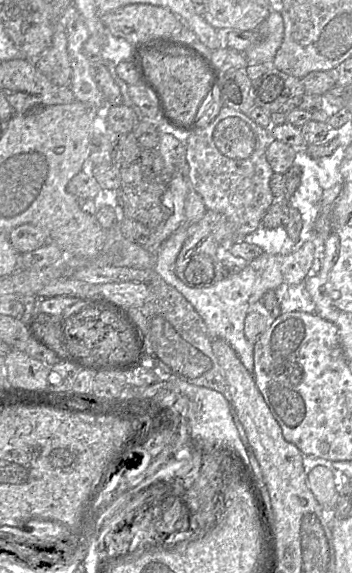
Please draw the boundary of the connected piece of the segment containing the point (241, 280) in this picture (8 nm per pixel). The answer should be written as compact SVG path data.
M188 224L181 225L156 252L153 270L167 284L178 290L205 322L211 338L227 341L241 362L254 376L254 343L245 336L244 323L254 303L261 300L268 290L276 290L282 284L297 285L306 280L314 261L312 240L305 241L299 249L287 255L263 253L238 273L228 275L213 286L192 288L185 285L176 275L175 262L188 235Z

